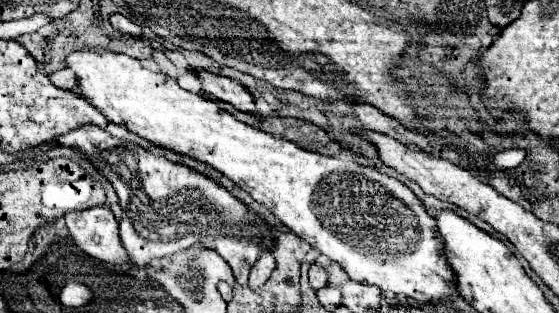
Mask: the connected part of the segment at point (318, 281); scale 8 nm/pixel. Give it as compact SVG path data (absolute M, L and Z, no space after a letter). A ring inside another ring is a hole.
M312 262L312 264L310 264L310 284L312 284L312 288L314 288L314 290L320 290L320 288L326 286L326 282L328 282L326 270L324 270L320 264Z

